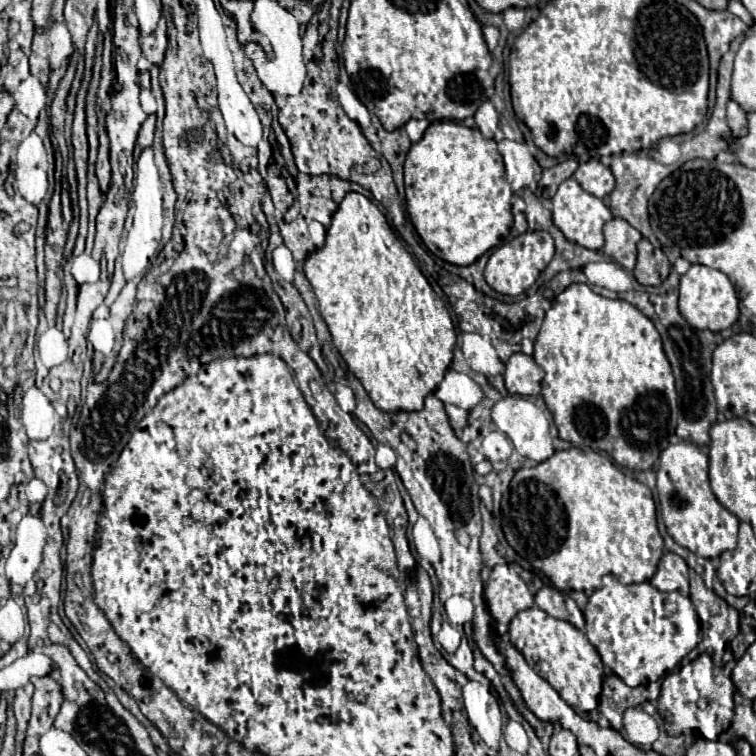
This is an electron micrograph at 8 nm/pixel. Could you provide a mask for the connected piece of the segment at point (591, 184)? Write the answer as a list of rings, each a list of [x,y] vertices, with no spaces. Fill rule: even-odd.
[[[595,159],[581,163],[573,177],[579,181],[579,185],[587,193],[591,193],[599,199],[607,197],[611,193],[611,189],[615,189],[615,177],[613,177],[611,169],[605,167],[601,161],[595,161]]]

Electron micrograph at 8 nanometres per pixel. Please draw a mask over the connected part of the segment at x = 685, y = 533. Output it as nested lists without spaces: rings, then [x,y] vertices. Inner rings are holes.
[[[687,441],[669,445],[661,453],[661,463],[657,471],[657,491],[661,503],[661,517],[675,543],[693,551],[697,557],[717,559],[723,551],[735,549],[739,519],[729,513],[713,495],[707,477],[707,465],[707,453],[699,451],[697,445]]]

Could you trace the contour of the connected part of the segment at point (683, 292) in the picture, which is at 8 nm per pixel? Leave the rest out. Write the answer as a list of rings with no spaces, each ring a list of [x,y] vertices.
[[[691,265],[691,269],[681,277],[679,311],[687,319],[687,323],[697,329],[709,329],[715,333],[729,329],[739,319],[739,301],[735,287],[721,271],[705,265]]]

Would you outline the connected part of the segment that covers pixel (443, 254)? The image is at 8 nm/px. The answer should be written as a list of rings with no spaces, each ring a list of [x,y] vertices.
[[[433,121],[423,139],[413,143],[409,153],[407,153],[407,159],[405,159],[405,195],[407,195],[407,213],[409,213],[409,219],[413,223],[413,227],[417,229],[419,237],[423,239],[423,243],[427,245],[427,249],[437,255],[439,259],[447,261],[447,263],[453,263],[453,265],[471,265],[475,263],[483,253],[487,253],[489,249],[501,245],[509,233],[511,233],[511,225],[513,225],[513,213],[511,213],[511,197],[513,197],[513,191],[511,191],[511,185],[505,177],[505,165],[503,165],[503,157],[499,155],[497,151],[497,143],[493,139],[487,139],[479,133],[477,127],[465,127],[465,125],[458,125],[455,121]]]

